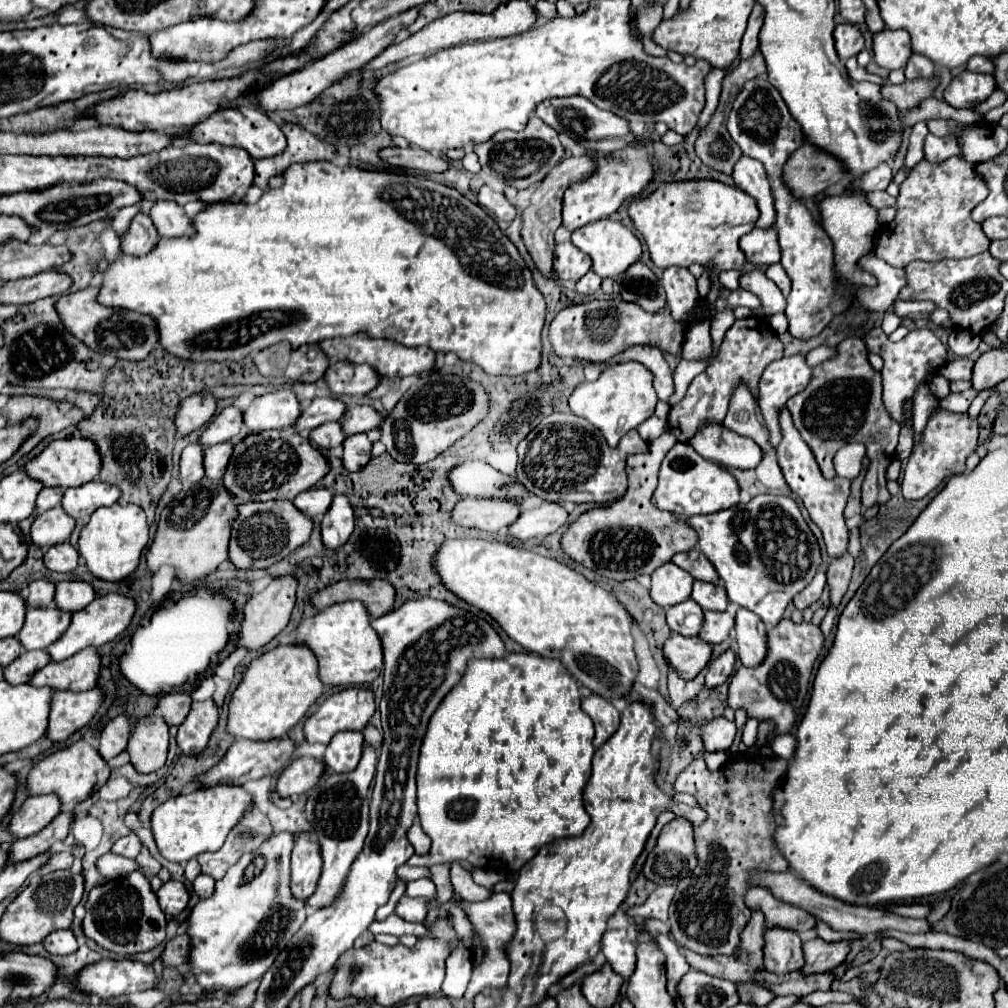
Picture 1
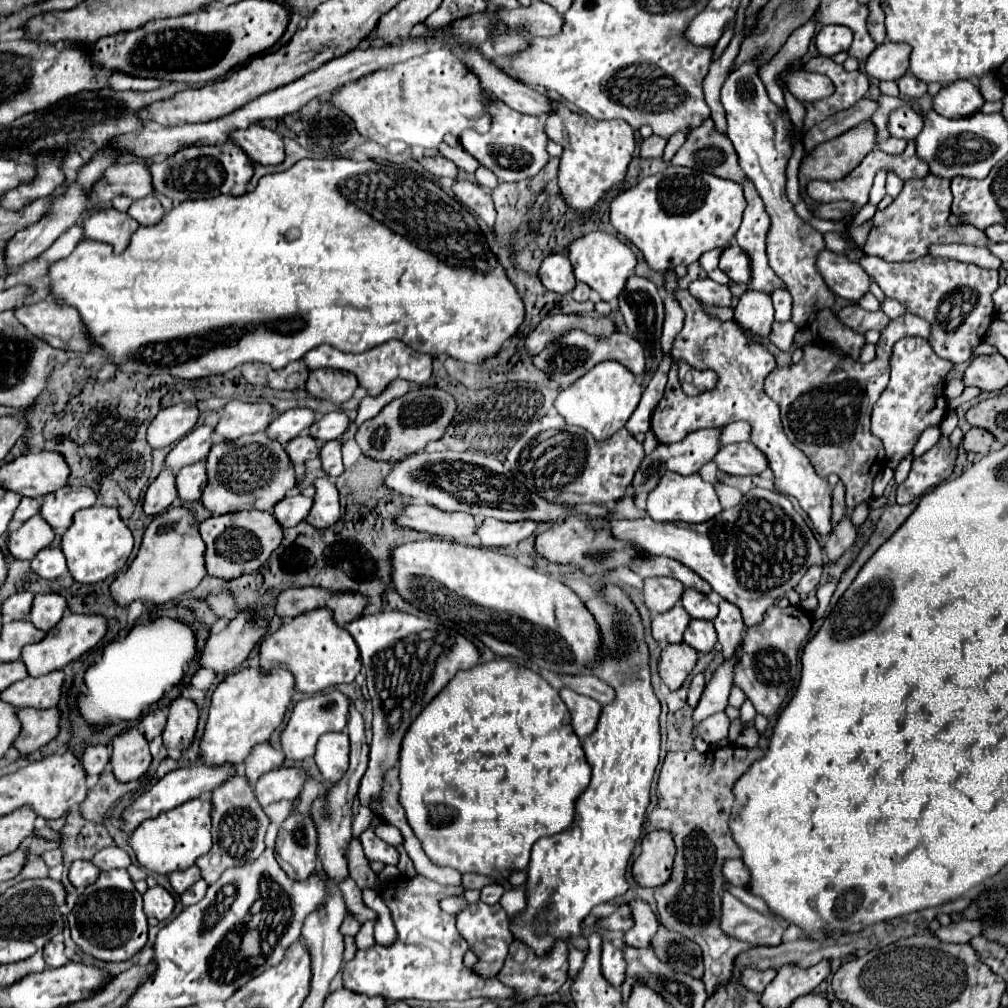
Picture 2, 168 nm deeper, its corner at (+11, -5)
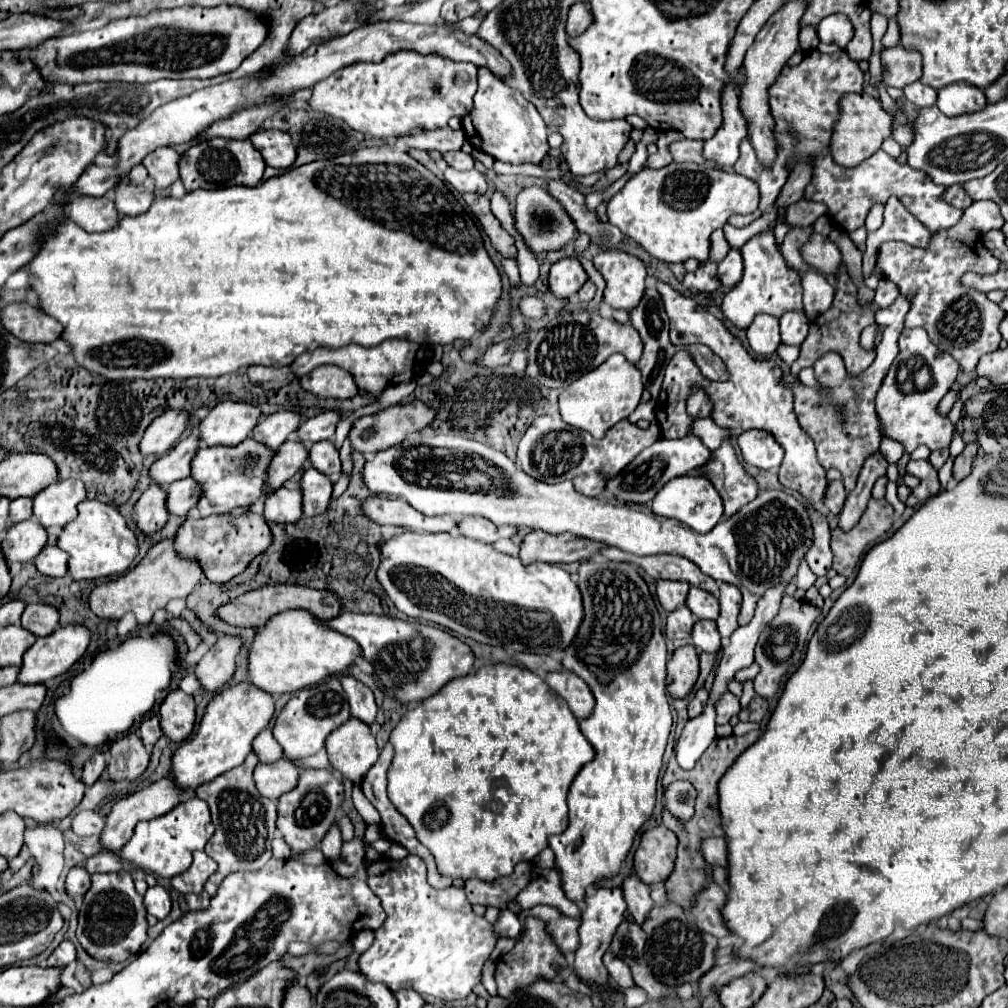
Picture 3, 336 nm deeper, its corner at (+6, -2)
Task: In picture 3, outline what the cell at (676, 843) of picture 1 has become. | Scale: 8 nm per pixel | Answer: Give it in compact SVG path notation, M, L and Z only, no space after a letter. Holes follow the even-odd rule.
M667 827L647 829L635 851L635 875L643 883L653 885L665 881L673 873L677 837Z

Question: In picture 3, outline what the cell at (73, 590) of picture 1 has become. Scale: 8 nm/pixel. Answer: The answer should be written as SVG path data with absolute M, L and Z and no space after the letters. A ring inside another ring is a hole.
M29 603L21 625L37 637L45 637L59 627L59 611L49 603Z

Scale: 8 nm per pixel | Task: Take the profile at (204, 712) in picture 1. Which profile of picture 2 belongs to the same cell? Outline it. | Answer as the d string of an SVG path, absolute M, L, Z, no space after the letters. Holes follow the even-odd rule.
M176 698L170 702L168 722L162 732L162 740L166 748L186 750L192 744L194 732L198 724L198 708L188 698Z

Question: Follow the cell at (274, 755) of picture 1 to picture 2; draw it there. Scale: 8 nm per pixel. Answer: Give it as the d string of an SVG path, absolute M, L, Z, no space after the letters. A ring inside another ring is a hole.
M198 762L192 764L192 766L186 766L186 768L178 768L178 770L172 770L168 772L162 780L158 780L148 792L144 792L142 796L138 796L128 808L122 810L120 818L124 820L124 830L126 832L132 832L136 826L140 826L144 820L150 820L150 818L156 818L158 814L166 812L166 810L172 810L188 800L194 800L194 798L200 798L204 794L210 794L220 782L224 782L224 778L232 776L234 770L232 766L220 766L220 770L208 770L208 766L200 766Z

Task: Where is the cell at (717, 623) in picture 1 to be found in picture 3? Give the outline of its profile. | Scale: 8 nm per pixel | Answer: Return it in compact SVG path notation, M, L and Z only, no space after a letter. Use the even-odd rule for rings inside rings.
M697 621L693 627L693 645L697 651L717 653L721 649L721 637L715 621Z

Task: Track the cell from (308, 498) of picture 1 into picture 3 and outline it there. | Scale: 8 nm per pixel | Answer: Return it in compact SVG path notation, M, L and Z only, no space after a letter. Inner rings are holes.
M277 489L265 499L265 521L267 523L295 523L303 515L301 489Z

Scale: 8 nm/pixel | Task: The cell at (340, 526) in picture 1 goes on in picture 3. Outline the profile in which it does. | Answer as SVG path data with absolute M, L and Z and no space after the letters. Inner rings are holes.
M307 469L301 479L303 487L303 513L307 517L323 515L325 509L329 509L331 495L333 495L333 483L327 475L321 475L317 469Z

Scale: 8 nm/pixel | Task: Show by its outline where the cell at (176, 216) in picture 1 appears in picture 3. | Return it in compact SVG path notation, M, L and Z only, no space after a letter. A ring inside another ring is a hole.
M119 183L115 187L115 205L121 215L131 215L131 217L141 215L151 207L153 201L155 201L155 195L143 185Z

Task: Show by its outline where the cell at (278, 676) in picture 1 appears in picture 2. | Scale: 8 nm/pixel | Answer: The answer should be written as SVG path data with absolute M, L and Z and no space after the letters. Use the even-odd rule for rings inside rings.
M242 668L234 674L228 674L228 678L224 678L212 698L210 698L210 712L208 712L208 722L206 722L206 728L204 728L204 736L200 740L200 760L206 764L206 766L222 766L222 764L242 764L246 760L246 756L250 754L250 750L256 746L256 744L262 744L262 742L268 742L270 734L280 726L282 718L284 718L284 712L292 700L292 694L294 694L294 678L288 670L272 670L268 676L262 676L258 672L258 668Z

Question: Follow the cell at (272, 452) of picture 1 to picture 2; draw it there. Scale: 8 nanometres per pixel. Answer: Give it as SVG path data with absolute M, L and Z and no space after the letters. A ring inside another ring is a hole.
M264 432L212 446L206 456L206 472L208 484L202 494L202 504L214 516L240 510L270 512L272 506L296 484L296 472L288 454L284 454L284 446L270 440Z

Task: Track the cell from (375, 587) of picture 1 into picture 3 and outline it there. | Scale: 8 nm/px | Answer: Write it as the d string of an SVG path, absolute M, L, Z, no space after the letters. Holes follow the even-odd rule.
M265 585L257 591L249 591L233 599L231 603L219 607L217 615L227 621L229 625L237 627L261 627L265 625L273 615L279 615L281 611L287 609L307 609L313 611L319 619L335 619L341 613L341 601L337 599L335 591L319 591L313 587L303 587L303 585Z

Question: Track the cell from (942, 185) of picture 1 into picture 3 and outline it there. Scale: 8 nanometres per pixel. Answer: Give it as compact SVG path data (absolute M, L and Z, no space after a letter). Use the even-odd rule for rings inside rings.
M961 185L945 189L943 199L945 199L949 205L953 205L953 207L969 207L969 205L973 203L973 201L969 199L969 195L963 191L963 187L961 187Z

